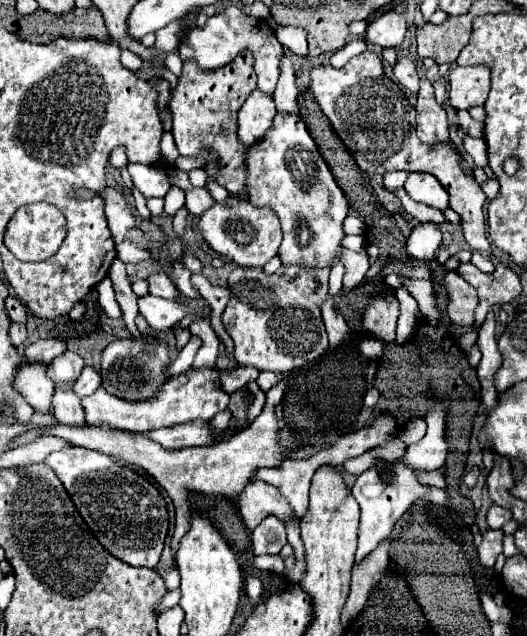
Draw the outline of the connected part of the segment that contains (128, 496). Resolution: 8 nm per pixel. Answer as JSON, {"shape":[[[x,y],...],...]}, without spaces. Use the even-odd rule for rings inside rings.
{"shape":[[[82,447],[60,451],[60,453],[50,453],[44,459],[44,463],[48,463],[54,469],[56,477],[62,481],[70,499],[74,501],[76,509],[80,511],[82,519],[88,523],[88,527],[92,529],[96,539],[112,555],[116,555],[120,561],[124,561],[132,567],[150,567],[150,569],[156,567],[160,553],[162,553],[162,547],[164,547],[166,533],[168,533],[168,511],[166,511],[164,497],[158,493],[154,483],[150,483],[142,475],[134,473],[130,467],[120,465],[118,459],[108,457],[104,453],[98,453],[98,451],[82,449]]]}

